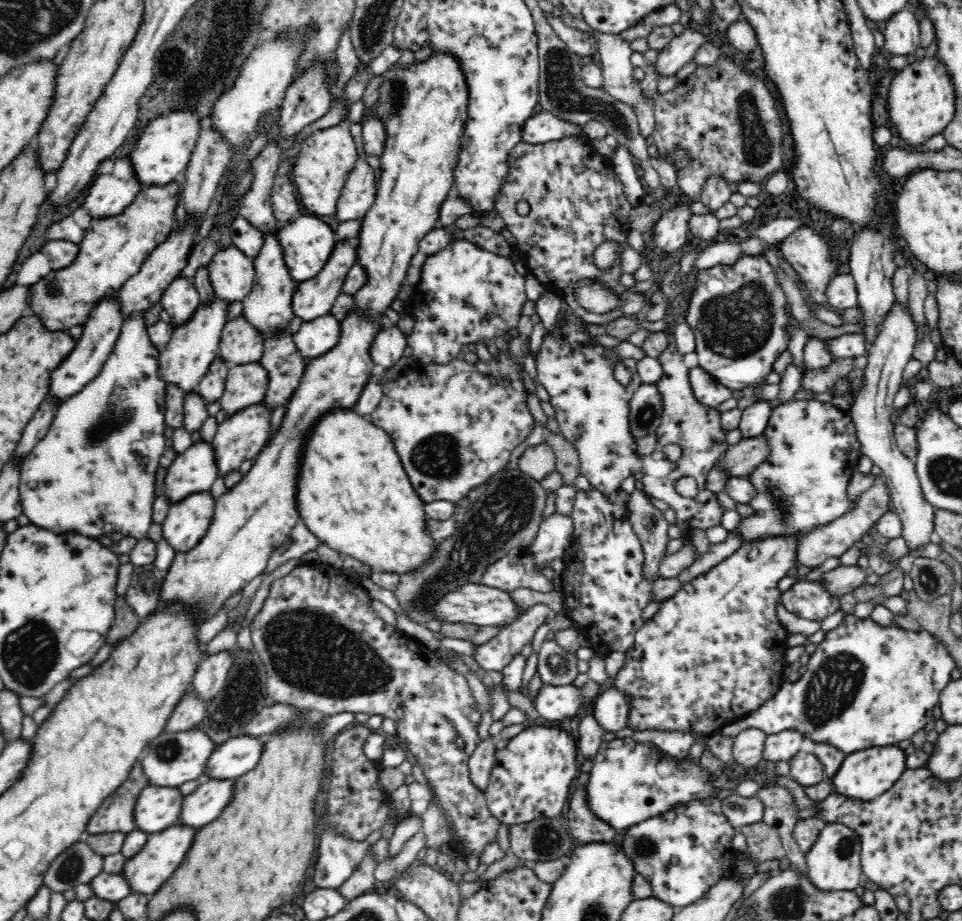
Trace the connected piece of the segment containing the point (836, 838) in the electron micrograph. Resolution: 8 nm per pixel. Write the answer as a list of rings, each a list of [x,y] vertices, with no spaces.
[[[828,823],[814,846],[806,853],[806,876],[810,883],[824,892],[854,890],[865,879],[861,869],[860,837],[844,823]]]

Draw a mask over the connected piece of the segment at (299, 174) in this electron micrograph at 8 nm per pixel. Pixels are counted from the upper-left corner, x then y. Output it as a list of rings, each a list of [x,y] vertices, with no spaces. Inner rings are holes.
[[[344,120],[324,130],[313,132],[301,144],[296,163],[291,167],[289,175],[293,180],[297,195],[314,216],[330,216],[336,213],[336,204],[340,198],[340,190],[348,174],[352,173],[358,161],[358,148],[350,133],[350,122]]]

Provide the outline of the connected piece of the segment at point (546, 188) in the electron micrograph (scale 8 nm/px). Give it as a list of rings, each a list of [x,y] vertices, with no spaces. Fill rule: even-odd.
[[[582,133],[577,137],[566,137],[537,145],[520,141],[509,154],[508,165],[510,165],[508,184],[504,184],[504,188],[502,188],[500,200],[496,202],[496,211],[505,222],[505,228],[516,238],[515,250],[527,267],[529,274],[534,275],[546,286],[547,290],[559,294],[562,301],[572,307],[574,314],[584,324],[604,325],[621,317],[636,316],[646,304],[647,293],[630,293],[628,288],[620,285],[618,280],[620,280],[622,271],[620,271],[619,263],[616,263],[609,271],[602,273],[593,261],[596,248],[604,242],[616,241],[616,243],[620,243],[622,249],[627,248],[627,236],[631,231],[629,218],[633,207],[625,198],[622,182],[616,175],[611,159],[598,153],[589,136]],[[520,200],[526,200],[530,204],[531,210],[528,216],[518,215],[516,204]],[[582,279],[598,281],[598,283],[602,283],[602,287],[612,289],[614,295],[621,299],[622,305],[603,314],[584,309],[578,303],[578,297],[575,295],[578,281]]]

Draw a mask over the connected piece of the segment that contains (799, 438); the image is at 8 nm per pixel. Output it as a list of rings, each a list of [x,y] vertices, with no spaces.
[[[793,398],[784,404],[773,407],[768,424],[764,429],[763,436],[768,442],[770,453],[768,454],[768,457],[766,457],[766,460],[760,462],[760,464],[754,468],[754,472],[750,472],[747,476],[750,483],[754,485],[754,498],[748,502],[748,505],[753,509],[753,512],[749,516],[742,517],[738,526],[732,530],[733,534],[736,534],[742,543],[754,542],[755,544],[755,542],[774,537],[796,536],[800,538],[800,536],[804,536],[818,527],[833,523],[837,518],[840,518],[843,514],[848,512],[848,492],[846,491],[848,490],[848,482],[850,482],[852,475],[857,470],[858,460],[860,460],[860,457],[863,455],[861,450],[862,446],[857,440],[853,420],[848,412],[838,408],[836,405],[832,404],[832,402],[825,402],[819,399]]]

